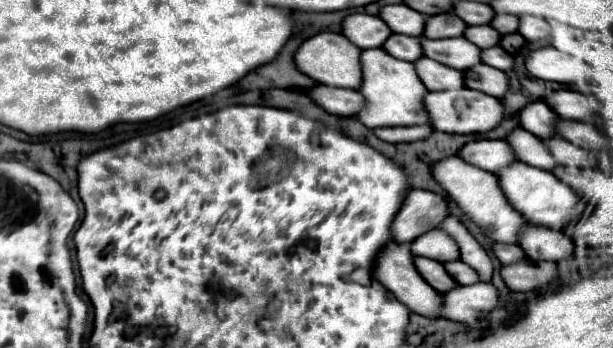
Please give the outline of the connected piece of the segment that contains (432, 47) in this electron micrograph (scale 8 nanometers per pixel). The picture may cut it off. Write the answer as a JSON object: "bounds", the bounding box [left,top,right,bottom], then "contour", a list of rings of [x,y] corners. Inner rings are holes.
{"bounds":[419,37,479,71],"contour":[[[419,37],[423,55],[443,63],[451,69],[465,71],[467,67],[473,67],[479,63],[479,47],[475,47],[471,41],[465,41],[463,37],[453,37],[453,39],[425,39]]]}

